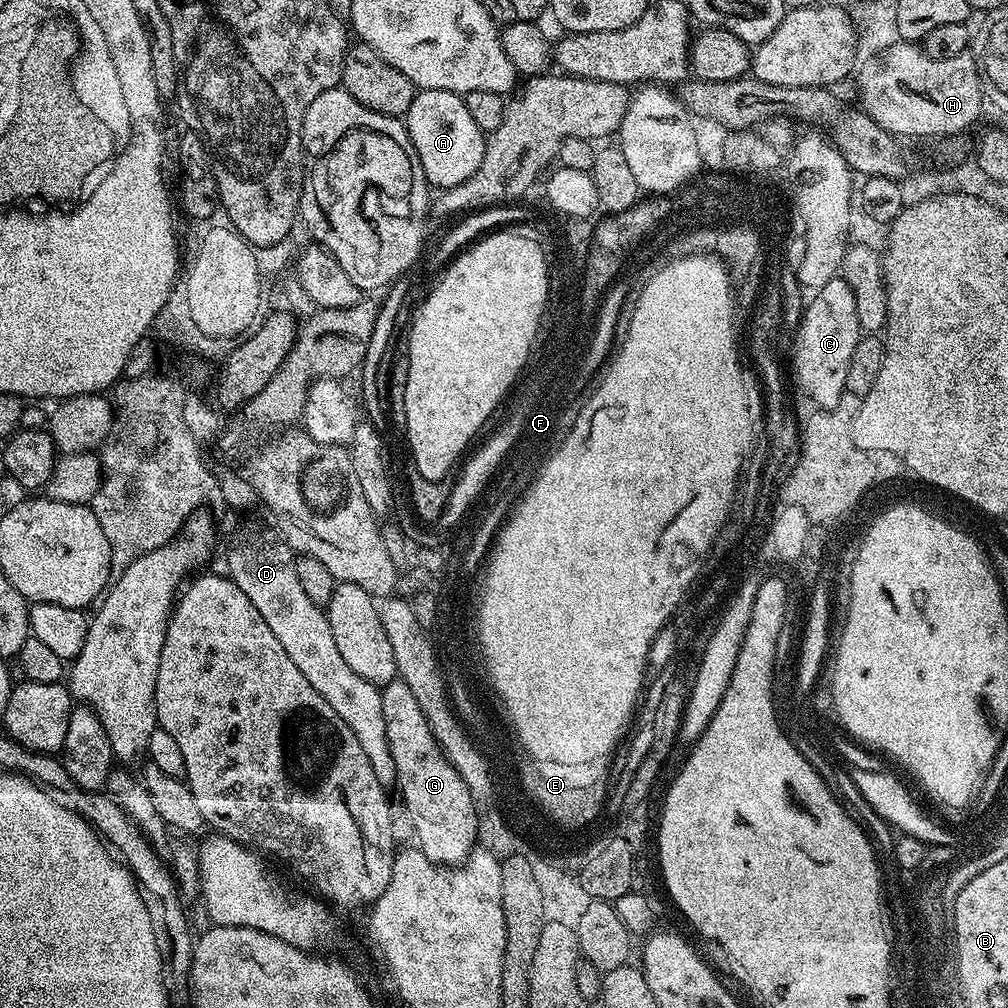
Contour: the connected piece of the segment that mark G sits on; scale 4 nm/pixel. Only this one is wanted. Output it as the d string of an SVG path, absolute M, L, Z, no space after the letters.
M402 679L391 680L383 685L380 697L382 698L382 718L386 718L386 738L390 746L390 754L394 758L396 779L400 796L404 799L404 808L412 819L412 828L416 831L415 843L421 852L426 854L436 864L455 866L463 864L468 859L469 852L477 847L477 832L479 820L476 817L474 798L470 798L470 790L466 782L454 770L454 766L444 756L443 750L438 746L430 726L426 722L426 714L422 714L422 706L418 706L418 698L414 698L410 686Z

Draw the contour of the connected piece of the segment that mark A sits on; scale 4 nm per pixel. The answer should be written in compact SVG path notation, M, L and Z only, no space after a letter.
M429 88L417 91L408 107L406 123L410 142L414 142L414 150L418 150L422 162L424 179L433 189L458 186L482 166L486 134L474 123L470 110L466 110L461 93Z

